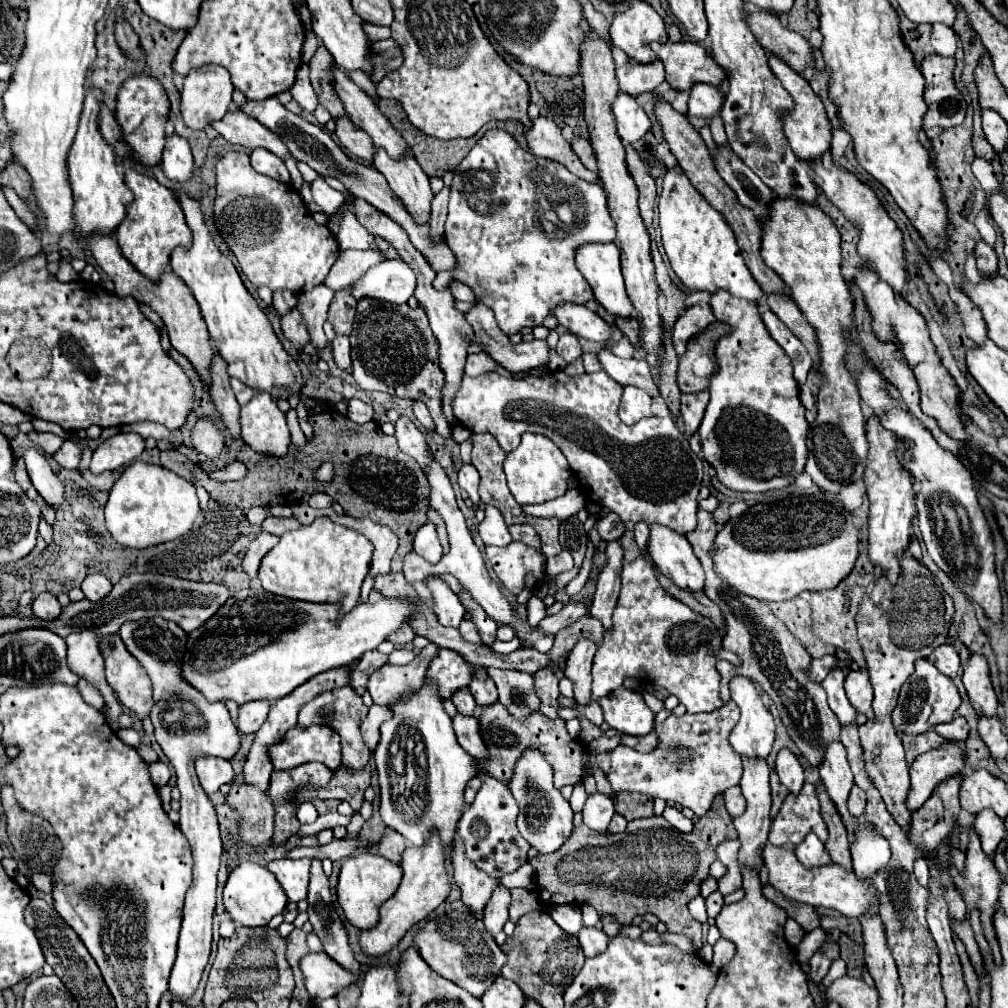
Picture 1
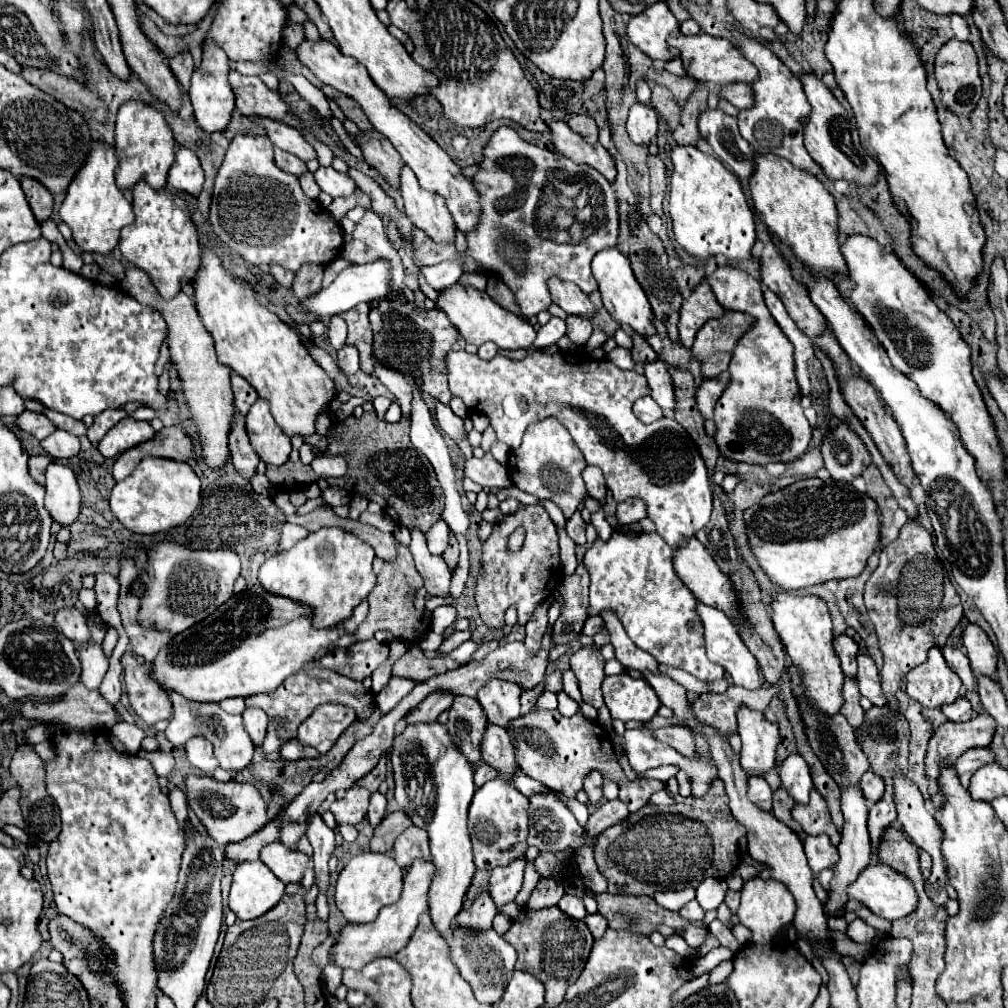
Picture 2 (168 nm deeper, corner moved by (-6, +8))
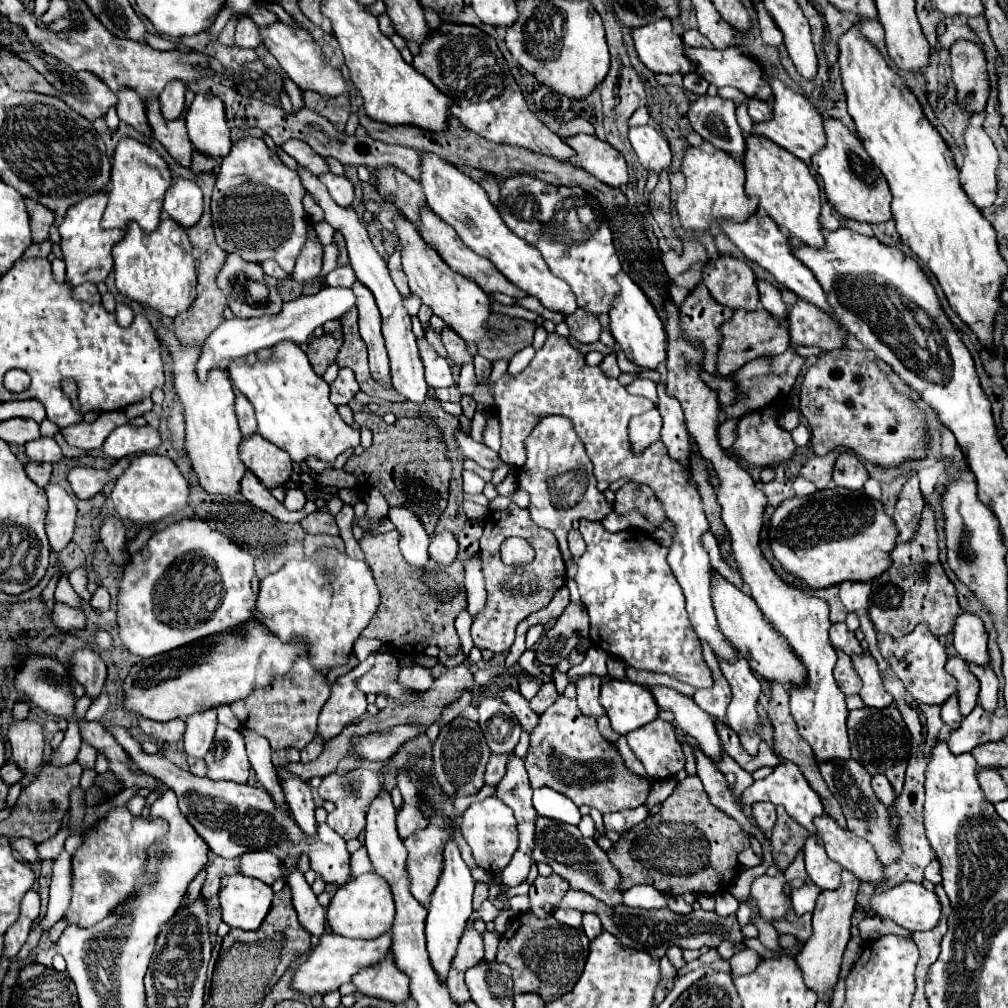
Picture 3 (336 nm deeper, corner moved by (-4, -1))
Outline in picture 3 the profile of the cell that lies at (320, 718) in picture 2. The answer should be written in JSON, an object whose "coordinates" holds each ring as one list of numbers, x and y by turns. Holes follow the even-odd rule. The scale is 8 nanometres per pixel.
{"coordinates":[[371,652,367,660,359,662,357,668,337,678,337,682,331,688,331,696,325,702,321,714,319,714,319,726,317,732,329,740,335,738,347,724,355,722,367,708,365,694,355,686,355,682,367,674,375,664,377,652]]}

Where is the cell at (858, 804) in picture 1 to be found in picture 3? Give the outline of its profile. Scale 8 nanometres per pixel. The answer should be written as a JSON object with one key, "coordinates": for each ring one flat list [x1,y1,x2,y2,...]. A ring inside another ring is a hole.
{"coordinates":[[883,774,873,776,873,790,875,790,877,798,879,798,885,806,891,806,891,804,895,802,895,790,893,790,893,786,889,784,889,780,887,780]]}

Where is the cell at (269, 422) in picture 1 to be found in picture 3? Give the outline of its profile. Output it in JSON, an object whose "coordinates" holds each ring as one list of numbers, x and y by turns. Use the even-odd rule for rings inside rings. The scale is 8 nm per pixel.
{"coordinates":[[259,434,241,442,239,458,249,472,253,472,265,488,277,488,291,478,293,464,287,452,267,442]]}

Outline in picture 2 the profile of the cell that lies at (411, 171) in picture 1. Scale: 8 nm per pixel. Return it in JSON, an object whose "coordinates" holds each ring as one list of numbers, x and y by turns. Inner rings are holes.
{"coordinates":[[403,165,401,169,401,197,405,201,405,211,411,215,417,229,425,231,437,243,453,243,455,221,445,205,445,199,431,193,419,185,415,173]]}

